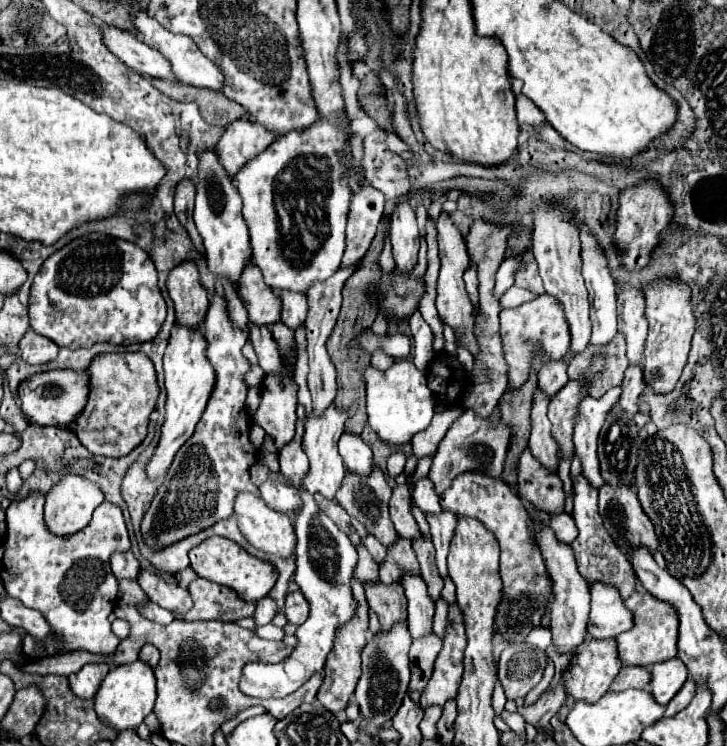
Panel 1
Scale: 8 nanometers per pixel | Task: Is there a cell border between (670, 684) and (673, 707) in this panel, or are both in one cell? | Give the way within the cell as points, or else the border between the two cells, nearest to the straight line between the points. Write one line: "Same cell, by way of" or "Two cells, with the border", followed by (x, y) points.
Two cells, with the border (666, 706), (676, 696), (676, 693), (680, 692), (680, 689), (684, 686), (684, 683), (686, 683), (686, 681), (690, 677)

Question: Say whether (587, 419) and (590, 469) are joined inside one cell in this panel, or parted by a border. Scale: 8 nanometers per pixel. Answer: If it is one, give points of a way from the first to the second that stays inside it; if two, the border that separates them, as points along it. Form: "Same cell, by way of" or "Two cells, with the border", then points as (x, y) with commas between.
Same cell, by way of (592, 425)

